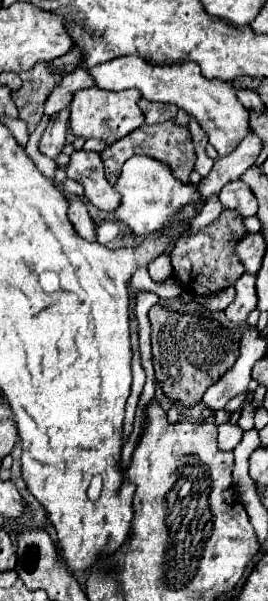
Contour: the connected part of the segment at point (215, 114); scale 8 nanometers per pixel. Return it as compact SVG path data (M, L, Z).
M123 56L111 62L93 66L87 72L95 80L95 86L101 90L119 92L127 88L137 88L141 90L145 100L169 102L169 104L183 108L187 114L191 114L201 124L201 128L207 132L209 142L215 146L219 156L227 156L227 150L235 150L235 144L239 144L247 134L251 134L249 112L247 108L243 108L243 104L237 102L233 86L223 80L205 78L199 66L195 66L195 62L181 62L181 64L171 64L171 66L151 66L149 62L143 62L143 58L139 56Z

